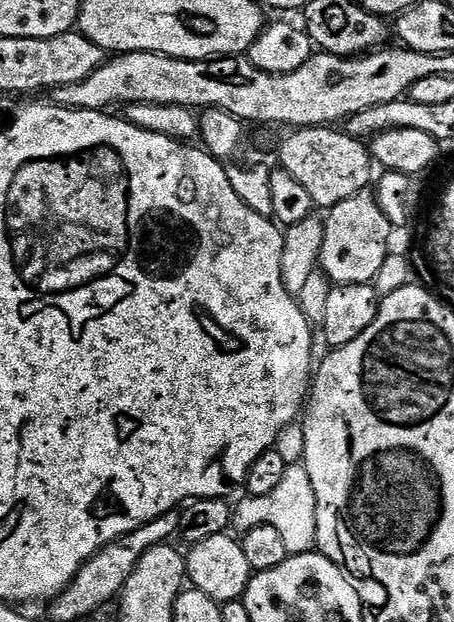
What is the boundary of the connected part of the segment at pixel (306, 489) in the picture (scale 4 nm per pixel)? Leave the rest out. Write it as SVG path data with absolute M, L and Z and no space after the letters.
M289 465L285 471L285 479L281 479L281 484L278 485L273 491L269 491L269 495L257 495L256 497L248 497L246 495L240 496L241 499L237 500L233 505L233 525L240 534L249 532L253 527L261 527L262 525L268 525L269 527L277 527L277 532L281 534L281 539L285 539L285 547L287 548L288 554L294 555L297 553L309 553L316 548L315 536L317 535L317 499L313 495L313 483L309 483L309 471L302 465Z

